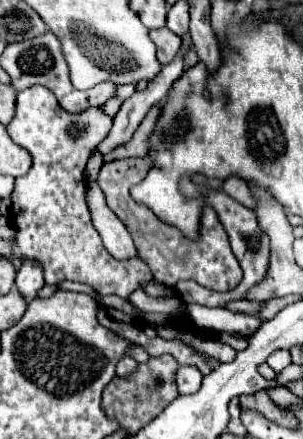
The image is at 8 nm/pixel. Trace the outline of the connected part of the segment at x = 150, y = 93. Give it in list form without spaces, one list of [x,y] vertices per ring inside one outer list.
[[[183,43],[181,55],[177,59],[173,59],[173,63],[163,65],[163,69],[157,75],[157,79],[153,79],[153,83],[149,83],[145,91],[133,93],[133,97],[129,97],[129,99],[123,101],[119,113],[113,119],[111,133],[99,143],[99,147],[93,153],[107,155],[107,153],[111,153],[113,149],[117,149],[119,145],[125,145],[131,139],[133,131],[139,127],[141,119],[149,113],[149,109],[153,105],[157,105],[159,101],[163,101],[163,97],[167,95],[171,83],[181,77],[185,51],[187,51],[187,43]]]

